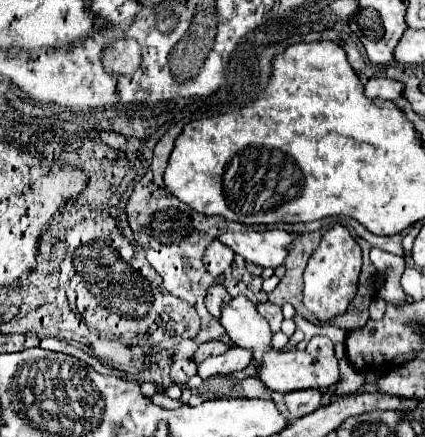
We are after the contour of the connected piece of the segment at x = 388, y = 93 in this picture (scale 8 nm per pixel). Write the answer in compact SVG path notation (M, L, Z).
M369 78L369 82L365 84L365 96L375 100L395 100L397 96L403 94L403 86L397 80L389 80L389 78Z

